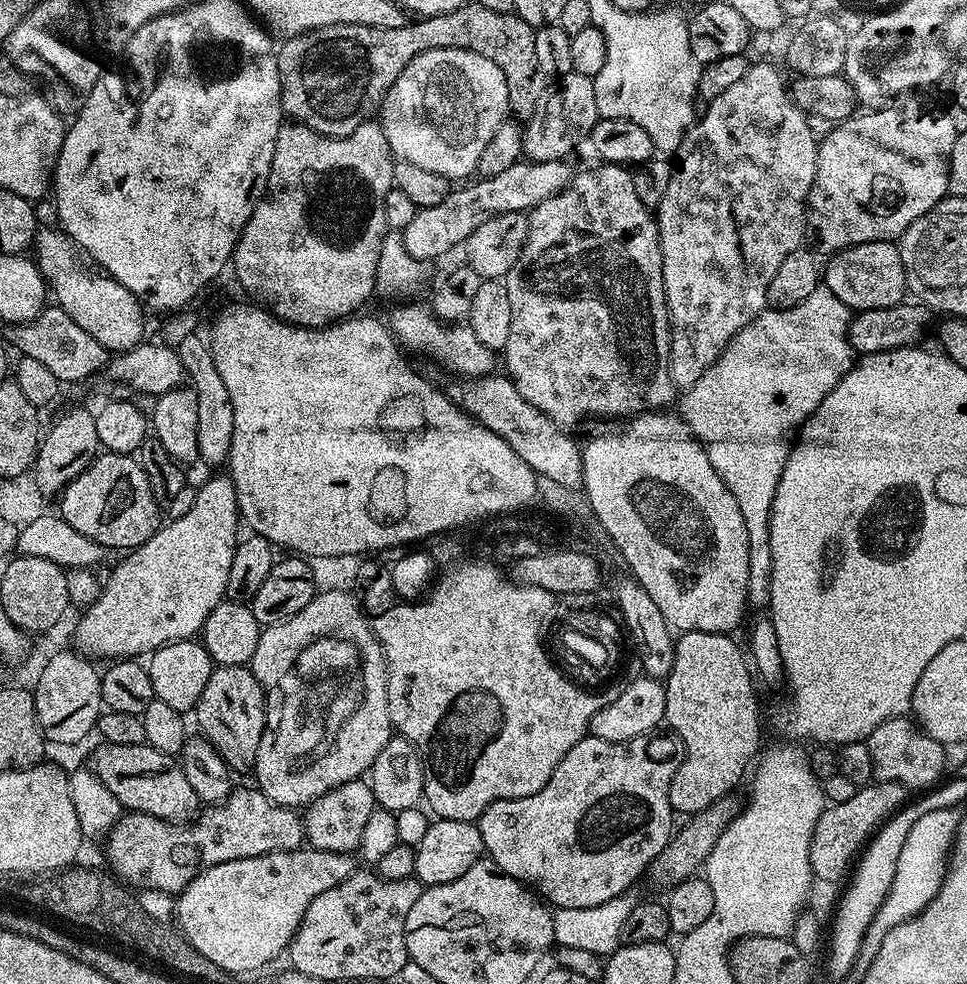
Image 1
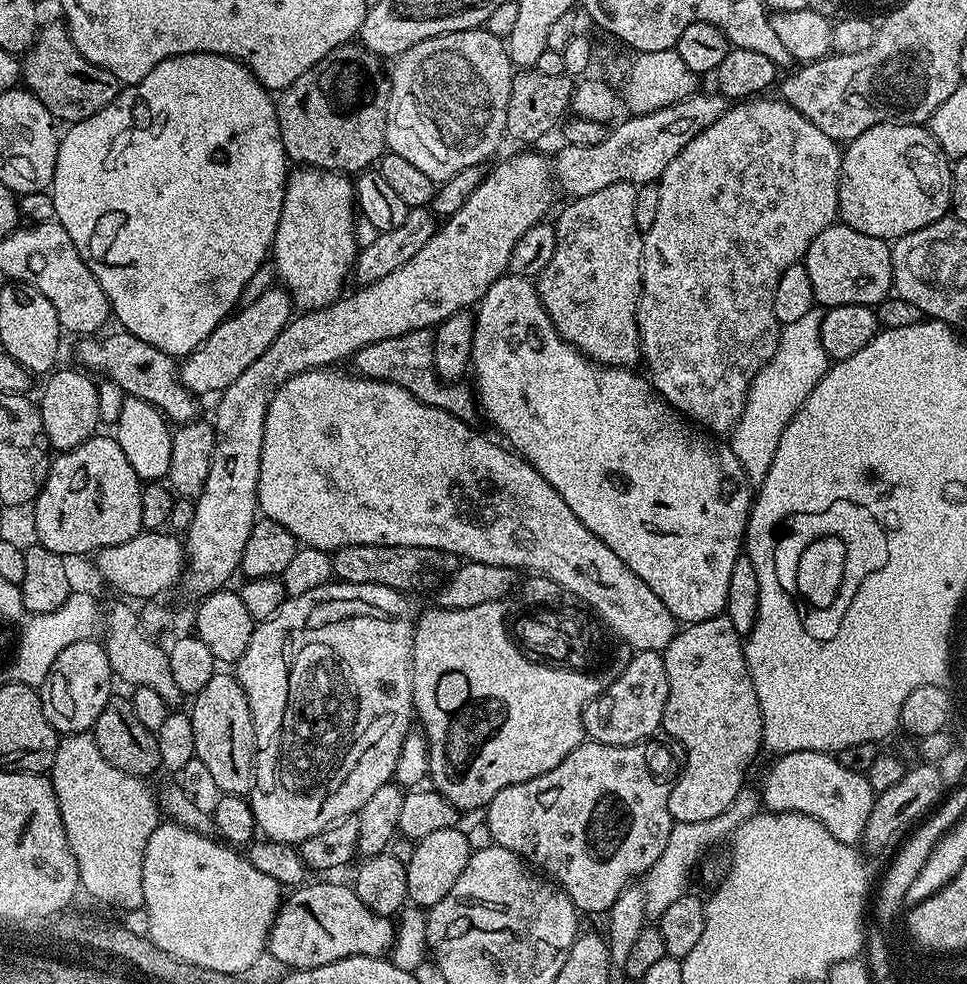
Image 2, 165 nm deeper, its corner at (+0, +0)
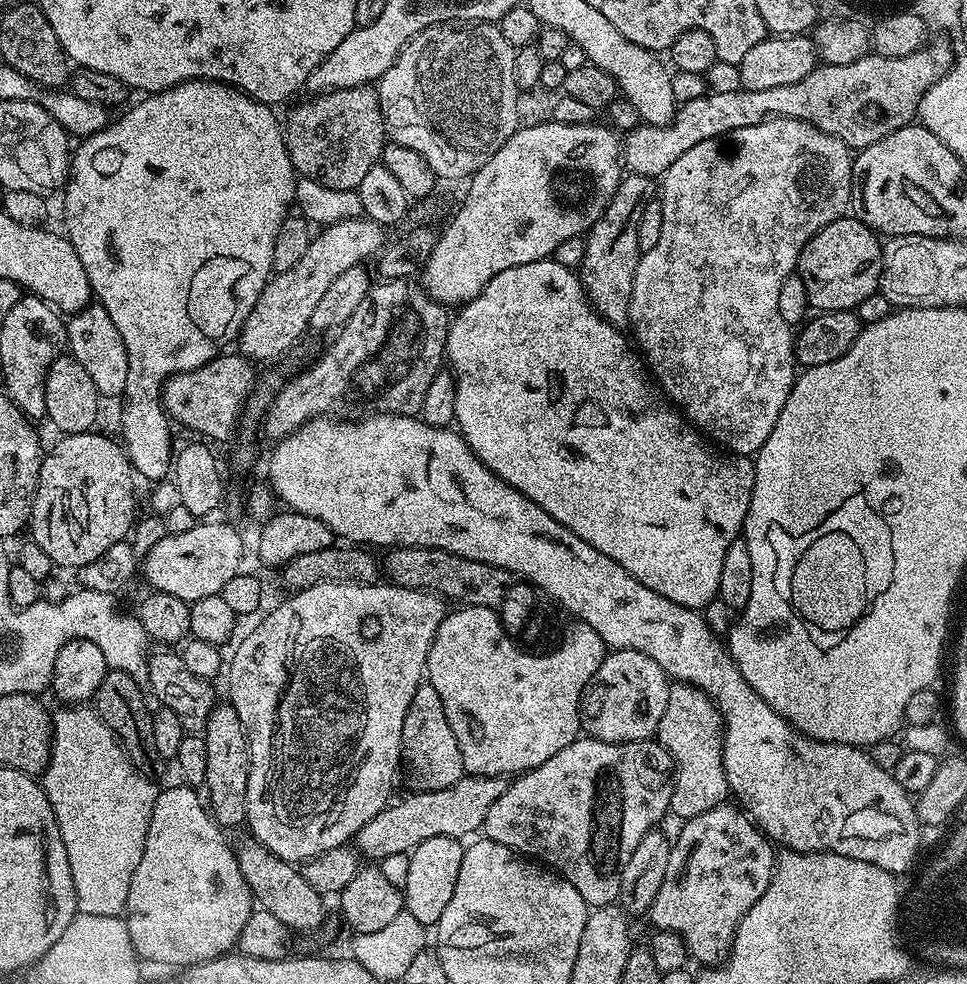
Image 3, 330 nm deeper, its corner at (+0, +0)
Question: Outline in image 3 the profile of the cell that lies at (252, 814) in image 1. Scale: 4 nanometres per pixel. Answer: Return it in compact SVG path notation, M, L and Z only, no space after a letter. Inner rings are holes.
M464 774L460 780L445 789L413 791L405 800L389 803L358 830L354 837L354 847L361 857L368 862L378 862L382 858L401 856L411 853L426 838L439 836L471 837L479 833L486 822L486 814L490 814L490 806L502 798L509 781L503 776L470 776Z

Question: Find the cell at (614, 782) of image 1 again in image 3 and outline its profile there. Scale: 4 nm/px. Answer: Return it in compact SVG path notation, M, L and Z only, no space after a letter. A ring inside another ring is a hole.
M577 738L570 746L558 750L554 758L542 762L542 766L517 775L502 798L490 806L482 832L487 839L555 870L572 883L589 906L603 906L619 897L622 870L638 842L659 825L656 823L664 815L669 815L673 779L672 755L655 738L621 744Z

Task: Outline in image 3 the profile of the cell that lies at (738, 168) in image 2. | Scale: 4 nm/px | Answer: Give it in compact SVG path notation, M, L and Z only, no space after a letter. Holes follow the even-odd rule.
M769 116L767 120L754 126L742 126L731 132L729 140L732 141L725 152L720 152L719 139L698 142L698 146L690 146L690 150L686 150L686 154L682 154L678 162L674 162L664 171L664 185L661 183L658 188L658 198L662 202L662 238L658 238L654 250L641 255L636 267L628 324L632 328L635 347L642 353L651 375L669 401L674 402L675 407L697 429L705 433L712 432L711 439L717 445L725 444L720 446L737 456L751 457L760 451L766 438L770 438L770 430L774 430L774 422L778 422L778 414L782 414L782 406L786 406L786 398L798 375L794 328L784 321L778 310L778 290L782 290L782 282L786 282L786 278L796 272L796 263L806 242L810 242L810 238L818 234L818 230L830 226L830 222L839 220L849 211L852 202L854 156L848 145L838 138L818 130L812 124L781 116Z

